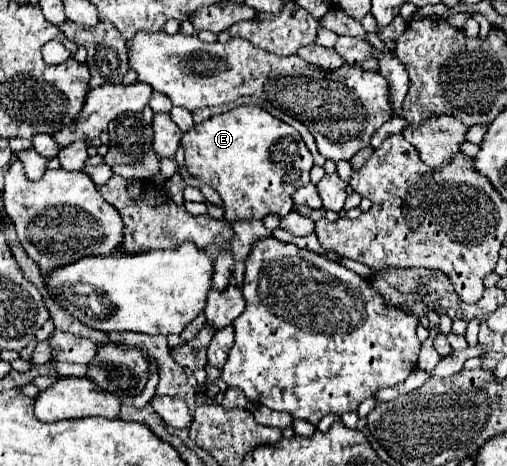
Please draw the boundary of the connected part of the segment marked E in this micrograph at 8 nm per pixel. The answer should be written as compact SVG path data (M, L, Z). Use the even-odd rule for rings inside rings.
M237 106L213 116L181 138L185 148L187 172L213 186L225 204L229 222L241 218L265 218L267 214L285 216L293 210L291 194L309 184L313 156L299 132L259 106Z

